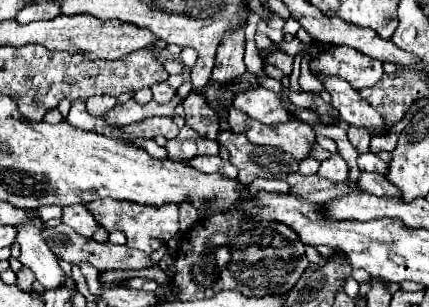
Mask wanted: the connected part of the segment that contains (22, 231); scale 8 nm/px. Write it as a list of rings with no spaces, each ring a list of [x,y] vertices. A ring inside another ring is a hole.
[[[32,216],[28,222],[18,224],[16,230],[18,230],[16,242],[22,248],[22,254],[18,260],[34,272],[36,280],[44,288],[50,290],[50,288],[62,286],[64,272],[58,260],[54,258],[54,252],[50,250],[50,246],[46,246],[46,240],[42,238],[44,222],[38,216]]]

